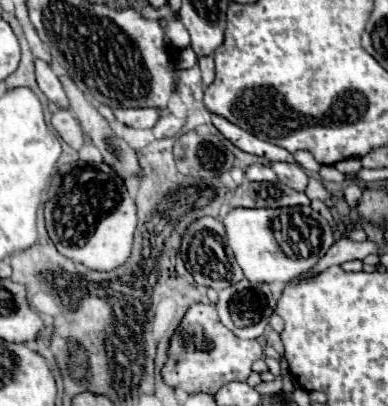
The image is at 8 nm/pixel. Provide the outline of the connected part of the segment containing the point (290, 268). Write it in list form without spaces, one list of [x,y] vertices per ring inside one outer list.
[[[231,208],[225,218],[223,218],[223,224],[225,224],[225,232],[227,232],[227,242],[235,254],[235,260],[237,264],[241,266],[243,274],[247,280],[253,280],[253,282],[265,282],[265,284],[271,284],[271,282],[291,282],[295,280],[297,276],[305,274],[313,264],[317,264],[317,260],[325,254],[325,246],[323,246],[323,240],[321,240],[321,252],[317,254],[311,254],[309,258],[287,258],[283,254],[283,250],[279,248],[275,236],[273,236],[273,230],[271,230],[271,220],[279,214],[279,208]]]

